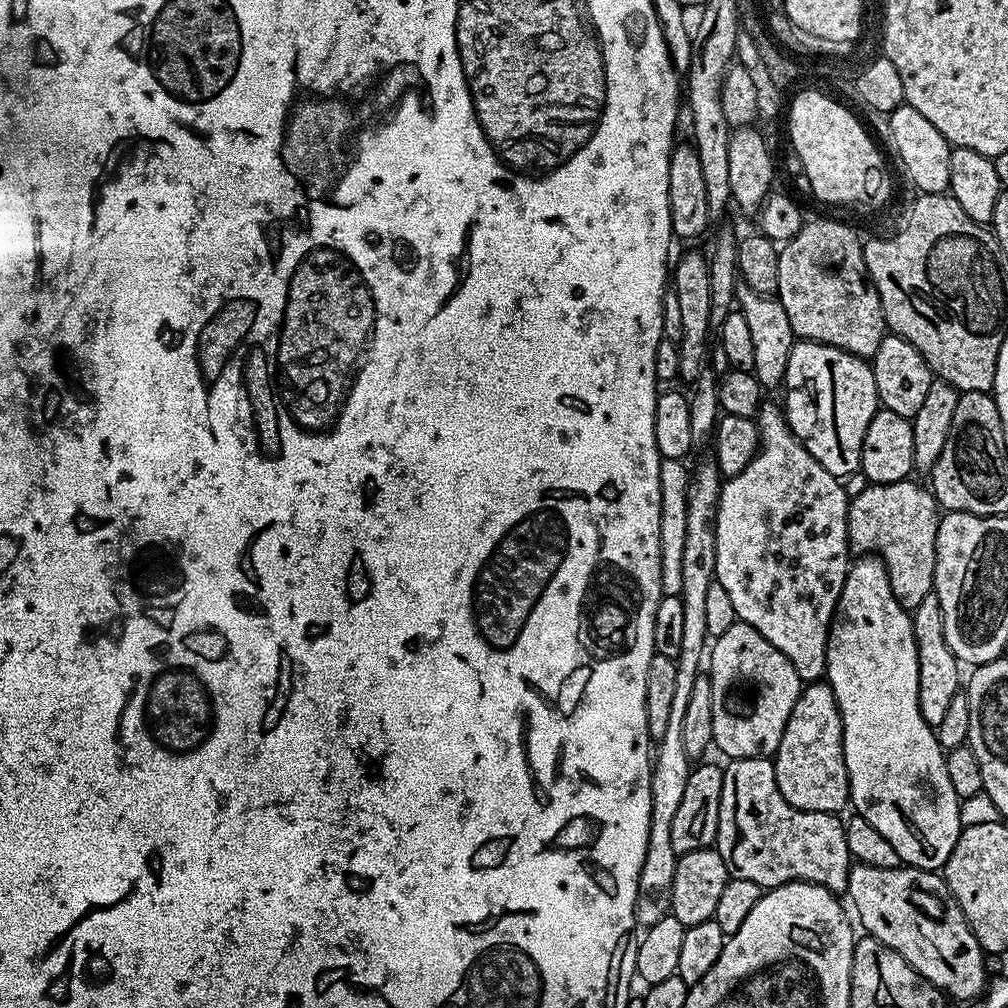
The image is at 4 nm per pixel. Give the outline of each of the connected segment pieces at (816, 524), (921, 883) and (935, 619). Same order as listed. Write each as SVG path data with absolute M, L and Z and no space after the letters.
M761 407L754 421L758 429L757 453L737 476L727 477L720 490L720 501L716 506L716 523L714 525L716 530L716 574L714 580L715 583L722 586L722 590L726 590L726 594L730 594L730 603L733 604L736 611L737 621L741 624L754 626L754 630L758 630L758 634L762 634L762 638L766 638L766 642L770 642L778 650L782 650L782 654L786 654L786 658L790 658L794 670L798 670L801 681L816 682L825 675L828 666L828 633L836 614L836 603L840 600L842 586L846 582L850 567L850 559L848 560L848 552L850 553L848 543L850 496L849 493L844 493L844 488L840 485L843 483L838 477L830 474L830 470L822 467L801 446L800 439L793 434L791 426L788 425L788 421L779 407Z
M853 863L848 869L847 899L852 899L856 907L856 916L860 919L863 931L874 937L878 942L890 946L918 974L922 974L924 980L928 980L944 993L945 997L971 1002L981 995L986 988L984 980L984 959L986 953L980 947L972 927L966 922L958 902L952 897L952 891L948 889L948 883L944 881L939 871L927 868L913 868L901 866L899 868L879 868L878 866L866 866Z
M934 594L922 598L922 602L918 602L918 606L911 609L910 615L918 646L918 706L922 710L924 721L935 730L938 722L942 722L943 716L946 715L946 709L950 707L954 694L961 691L961 665L944 637L942 606Z

